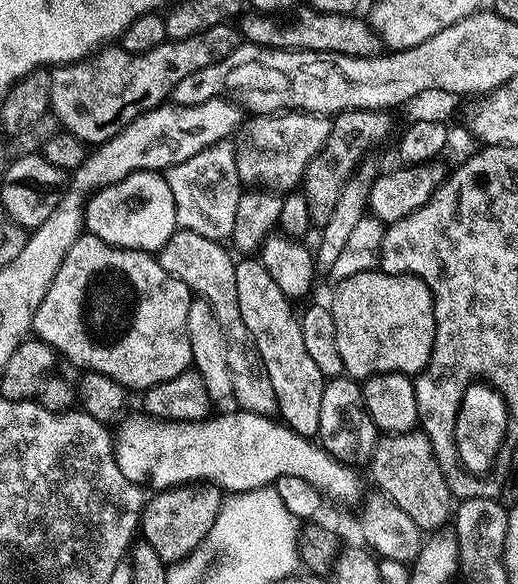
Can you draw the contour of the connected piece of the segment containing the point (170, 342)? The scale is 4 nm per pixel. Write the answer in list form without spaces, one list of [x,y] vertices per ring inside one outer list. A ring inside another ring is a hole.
[[[83,234],[64,254],[64,262],[60,262],[60,270],[56,270],[56,278],[52,278],[52,286],[48,286],[44,302],[36,310],[32,332],[59,357],[67,356],[78,370],[104,374],[127,390],[145,390],[191,371],[194,359],[186,333],[191,299],[190,288],[163,270],[151,253],[114,248],[100,238]]]

